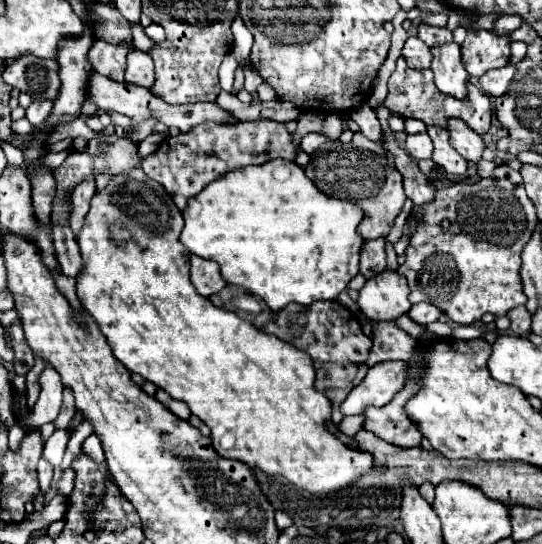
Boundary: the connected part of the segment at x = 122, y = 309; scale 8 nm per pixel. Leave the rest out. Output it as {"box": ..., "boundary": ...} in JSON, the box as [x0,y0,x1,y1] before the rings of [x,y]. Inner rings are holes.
{"box":[76,168,372,494],"boundary":[[[140,168],[112,176],[108,186],[90,200],[84,226],[76,236],[82,254],[76,294],[82,308],[98,322],[114,356],[132,374],[140,374],[166,390],[174,400],[184,402],[210,428],[214,450],[226,458],[258,466],[266,474],[282,474],[312,494],[334,492],[368,474],[372,470],[370,454],[346,448],[326,430],[324,420],[332,416],[332,404],[322,392],[314,390],[312,358],[290,342],[260,332],[234,312],[214,306],[194,290],[190,282],[190,252],[178,240],[182,228],[182,212],[170,194],[162,184],[146,178]],[[230,436],[232,444],[226,444]]]}

